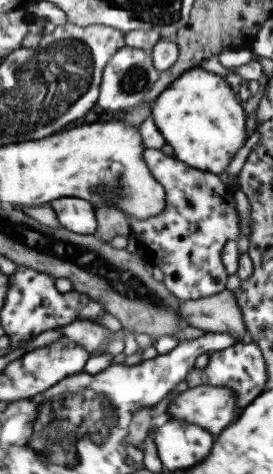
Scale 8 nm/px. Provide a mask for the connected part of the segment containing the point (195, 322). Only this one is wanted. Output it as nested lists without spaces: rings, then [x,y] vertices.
[[[227,289],[221,290],[219,293],[213,294],[212,296],[193,301],[178,301],[177,313],[181,316],[181,320],[186,322],[188,326],[199,328],[206,332],[229,334],[235,338],[235,342],[250,341],[250,336],[247,334],[247,330],[245,330],[242,315],[240,314],[240,309],[236,304],[234,295]]]

